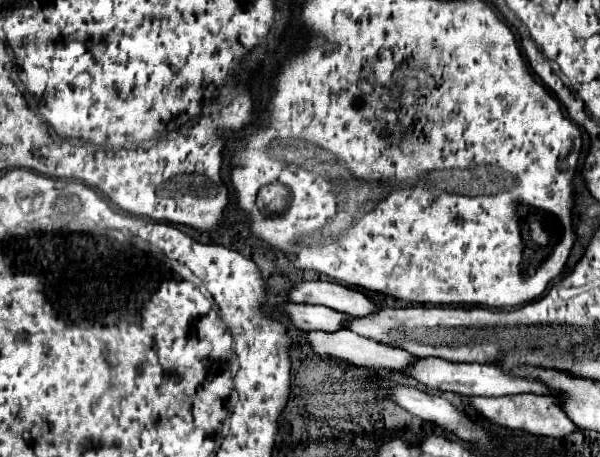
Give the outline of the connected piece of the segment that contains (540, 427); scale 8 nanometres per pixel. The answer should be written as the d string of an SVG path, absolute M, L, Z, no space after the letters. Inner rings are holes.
M515 394L515 396L469 396L469 404L493 424L513 428L513 430L527 430L535 436L553 436L565 438L569 432L577 430L577 426L561 412L559 400L551 396L537 396L537 394Z

